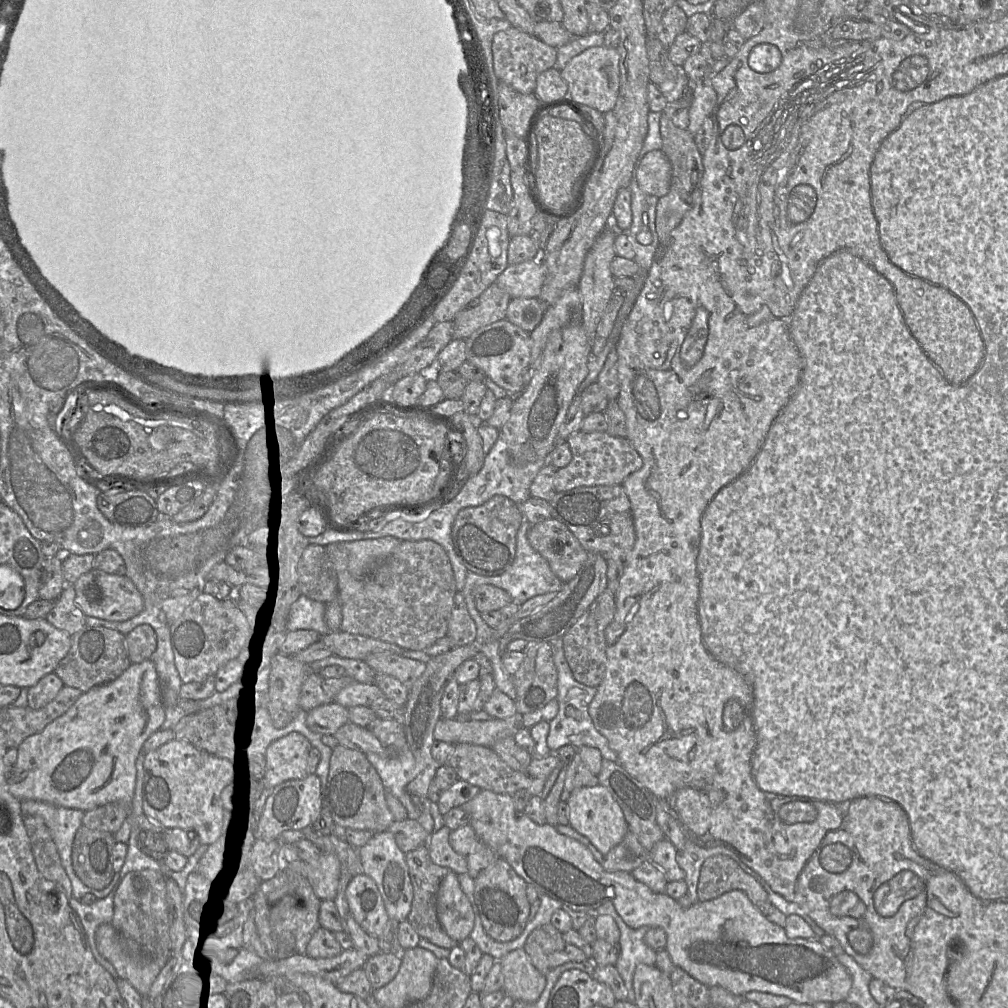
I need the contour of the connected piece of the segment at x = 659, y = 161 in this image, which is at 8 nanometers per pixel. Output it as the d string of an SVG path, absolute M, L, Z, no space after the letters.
M662 150L648 152L636 167L640 189L658 198L669 192L671 177L672 166Z

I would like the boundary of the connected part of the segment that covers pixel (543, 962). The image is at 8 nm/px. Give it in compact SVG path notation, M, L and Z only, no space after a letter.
M551 923L541 925L528 936L523 949L534 967L544 976L567 962L584 962L587 954L567 943Z

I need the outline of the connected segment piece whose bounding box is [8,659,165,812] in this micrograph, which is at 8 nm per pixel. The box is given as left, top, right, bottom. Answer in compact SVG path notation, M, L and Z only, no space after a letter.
M151 659L131 665L115 680L82 693L77 701L42 731L28 736L19 745L8 787L19 800L37 800L84 812L121 802L130 805L136 785L136 760L144 742L162 728L165 708L158 673Z

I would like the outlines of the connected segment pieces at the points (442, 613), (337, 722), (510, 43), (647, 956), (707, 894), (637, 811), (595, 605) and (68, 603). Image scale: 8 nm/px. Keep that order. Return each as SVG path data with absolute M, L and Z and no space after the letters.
M432 540L401 541L384 565L389 572L389 584L381 585L374 578L354 578L348 571L345 542L326 546L338 577L338 601L341 606L340 630L395 644L404 650L425 651L438 639L447 635L448 623L457 593L450 560L441 545Z
M335 702L322 704L307 712L307 727L320 735L334 735L347 722L348 709Z
M514 26L497 32L492 42L493 64L496 77L522 93L534 93L540 73L555 66L557 48L546 44L534 34L528 34Z
M611 901L603 903L595 911L594 915L611 916L619 928L619 957L615 967L627 989L627 1001L632 1002L634 996L633 976L636 966L638 964L646 964L649 966L656 965L657 951L649 947L644 941L644 936L650 927L642 926L639 928L631 928L617 913Z
M714 855L705 860L698 881L699 901L709 901L732 890L745 892L765 917L773 907L763 886L734 859L727 855Z
M603 758L601 770L597 777L598 784L604 786L620 806L628 824L628 830L633 832L646 851L650 852L658 841L665 838L665 834L657 823L656 797L618 762Z
M605 589L562 637L564 655L572 675L576 681L586 686L597 688L604 678L607 664L604 632L612 622L615 610L615 595Z
M66 584L45 618L54 627L69 635L74 635L86 625L86 615L75 603L75 589L72 584Z

